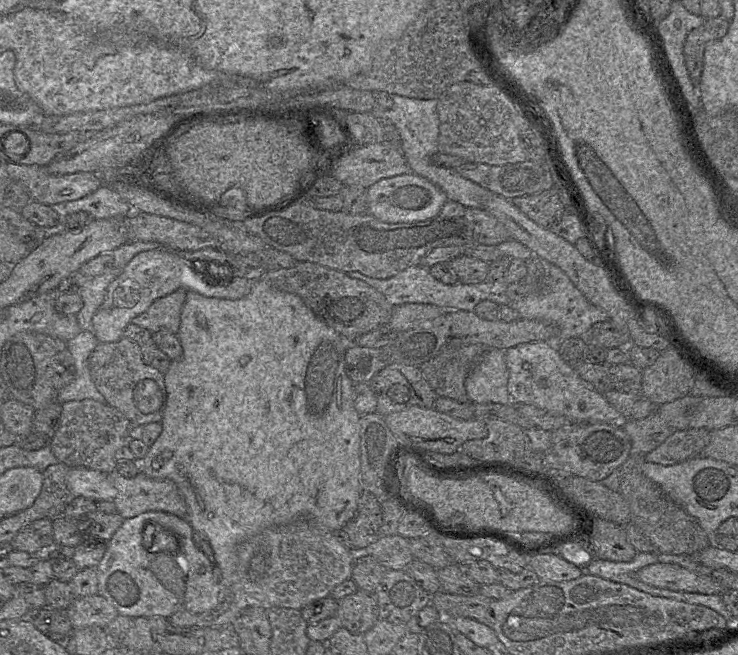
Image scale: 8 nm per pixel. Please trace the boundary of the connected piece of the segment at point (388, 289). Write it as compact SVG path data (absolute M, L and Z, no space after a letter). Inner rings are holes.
M416 265L406 268L396 275L387 279L376 279L368 277L358 271L347 272L351 278L359 279L381 292L393 306L407 303L432 304L441 308L443 311L474 311L475 306L483 301L490 300L498 305L509 305L510 299L506 290L509 284L502 278L489 281L485 280L476 284L444 284L436 279L429 268Z

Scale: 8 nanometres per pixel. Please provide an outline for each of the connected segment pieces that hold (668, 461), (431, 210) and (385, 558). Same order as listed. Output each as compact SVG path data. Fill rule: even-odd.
M704 428L676 430L657 448L645 454L644 459L670 466L699 457L709 443L710 431Z
M413 172L383 178L367 188L368 193L368 213L377 219L387 223L410 223L425 221L439 215L445 202L448 200L446 194L428 179Z
M399 534L382 536L366 549L387 570L405 570L408 564L414 560L410 539Z

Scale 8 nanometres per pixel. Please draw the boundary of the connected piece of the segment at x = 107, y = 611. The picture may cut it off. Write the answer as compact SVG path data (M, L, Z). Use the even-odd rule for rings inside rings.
M99 594L75 598L65 611L72 629L97 626L105 628L118 615L118 611Z

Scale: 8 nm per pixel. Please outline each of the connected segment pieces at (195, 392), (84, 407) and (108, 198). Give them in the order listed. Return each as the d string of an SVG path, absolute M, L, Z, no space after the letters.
M261 279L254 281L251 291L240 299L206 297L187 290L177 337L183 353L179 359L171 360L169 369L164 373L167 400L161 421L162 432L138 463L141 472L149 478L169 479L177 485L187 504L185 520L196 533L209 541L222 584L229 588L235 582L237 547L243 541L298 518L310 518L336 533L353 517L360 491L365 488L361 482L360 415L355 409L355 383L345 371L345 352L354 342L348 341L320 320L298 295L273 289Z
M95 400L71 401L61 404L58 428L49 441L53 455L69 468L86 468L109 474L115 470L116 452L128 447L130 421L117 409Z
M102 184L96 191L74 201L50 205L60 216L85 211L94 219L123 218L130 215L132 207L111 186Z

